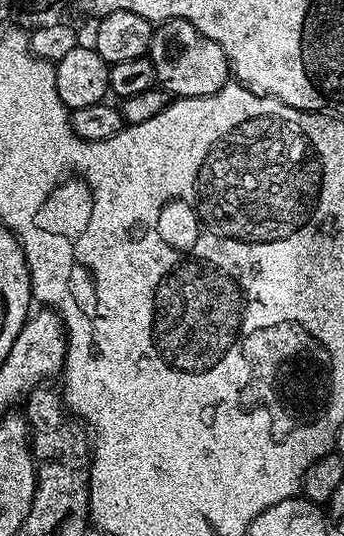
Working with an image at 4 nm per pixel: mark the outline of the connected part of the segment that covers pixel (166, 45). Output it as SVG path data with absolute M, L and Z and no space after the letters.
M168 19L152 32L147 57L154 65L156 82L169 96L193 99L218 93L230 81L228 58L222 53L222 45L214 45L190 21Z

